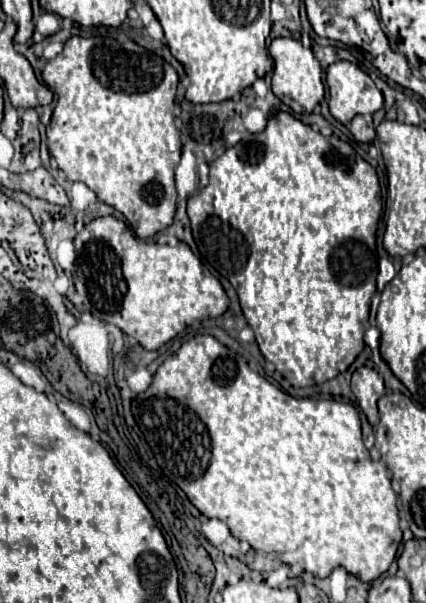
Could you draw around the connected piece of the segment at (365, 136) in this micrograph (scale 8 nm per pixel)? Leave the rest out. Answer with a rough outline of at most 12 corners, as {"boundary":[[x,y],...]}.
{"boundary":[[363,115],[351,121],[351,133],[357,141],[369,143],[375,139],[371,127]]}

